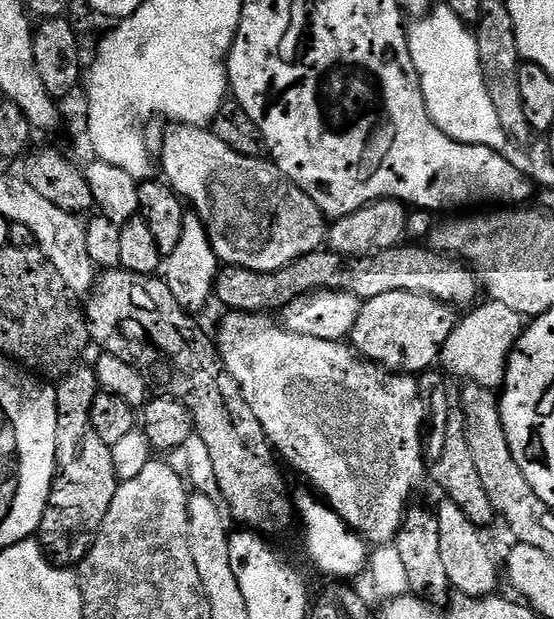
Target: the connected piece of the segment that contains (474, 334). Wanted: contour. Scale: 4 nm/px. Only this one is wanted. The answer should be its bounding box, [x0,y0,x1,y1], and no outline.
[439,300,525,390]

